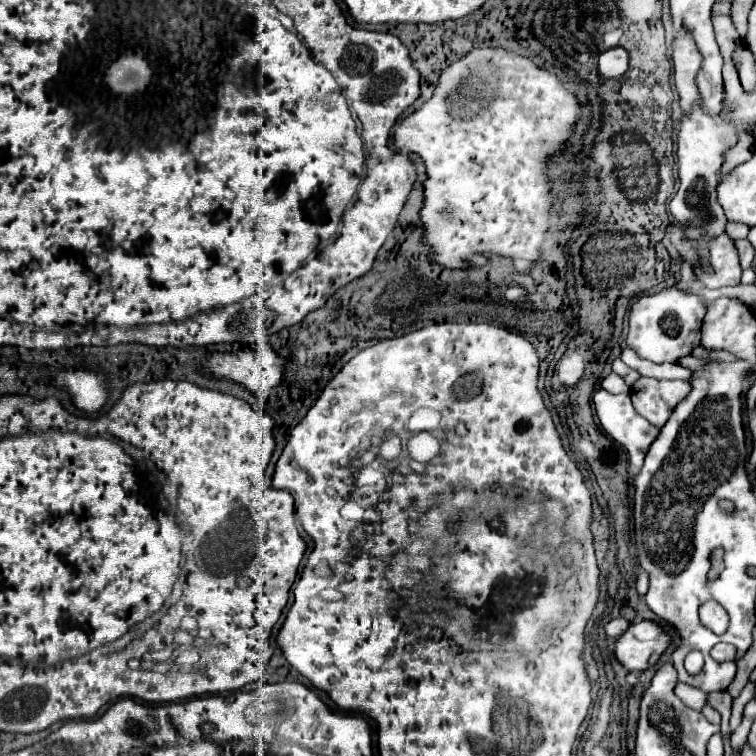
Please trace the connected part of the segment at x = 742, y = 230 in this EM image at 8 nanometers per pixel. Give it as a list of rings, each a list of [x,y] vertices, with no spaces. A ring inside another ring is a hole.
[[[728,222],[728,226],[726,226],[726,234],[730,236],[730,240],[732,242],[738,242],[738,240],[744,240],[746,236],[748,236],[748,226],[744,226],[744,224],[734,224],[734,222]]]

